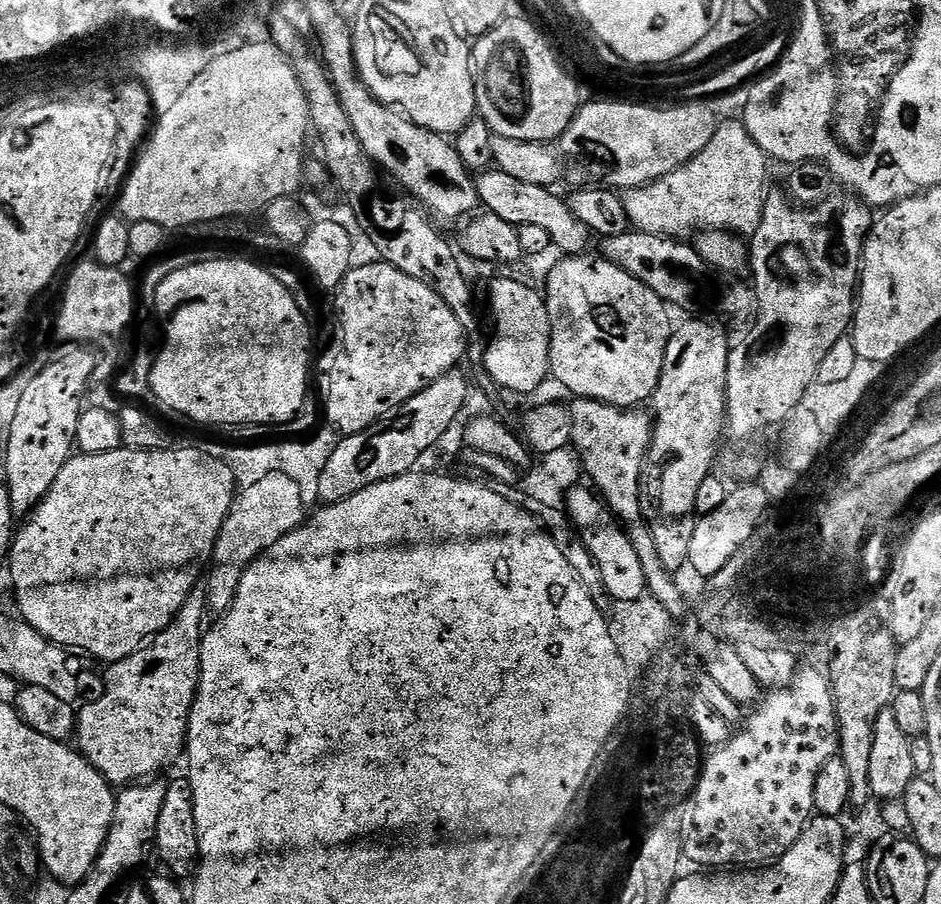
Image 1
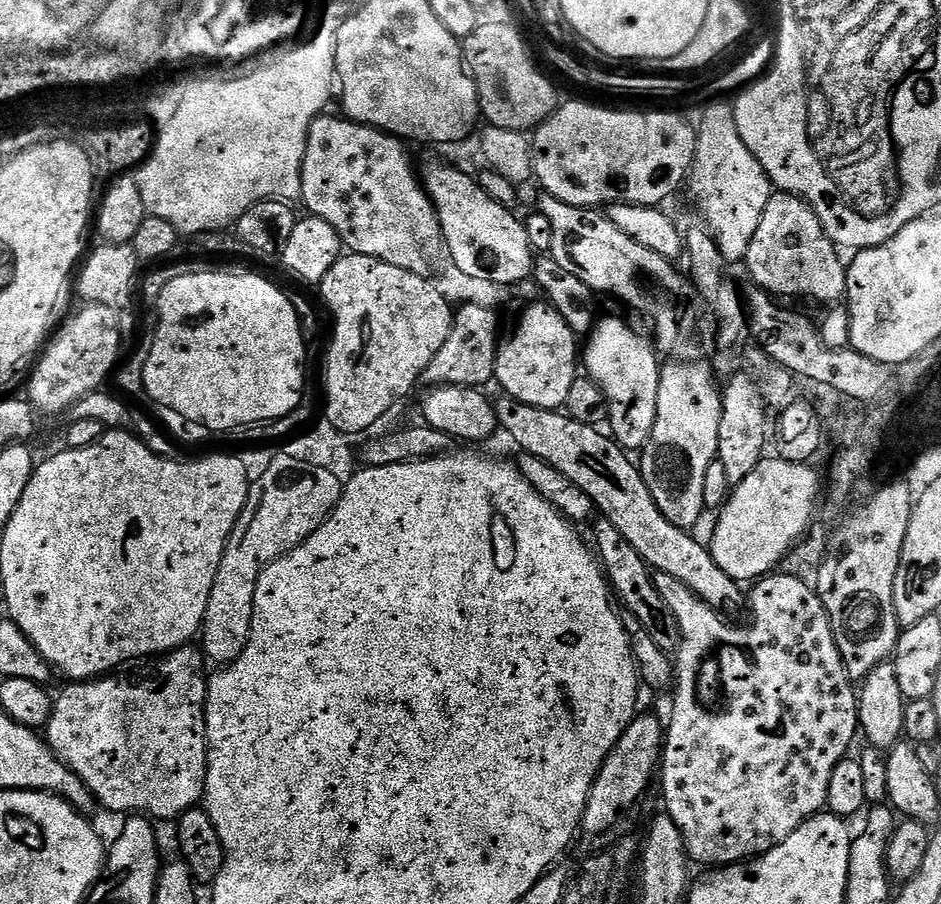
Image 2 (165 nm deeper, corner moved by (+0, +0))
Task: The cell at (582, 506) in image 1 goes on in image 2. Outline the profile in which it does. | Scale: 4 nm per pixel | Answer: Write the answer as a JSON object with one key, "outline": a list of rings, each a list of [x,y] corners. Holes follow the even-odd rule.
{"outline":[[[653,571],[653,572],[652,572],[652,580],[653,580],[653,586],[654,586],[654,587],[656,587],[656,588],[657,588],[657,592],[658,592],[658,594],[660,594],[660,595],[661,595],[661,598],[662,598],[662,602],[664,602],[664,603],[665,603],[665,604],[666,604],[666,606],[668,606],[668,607],[669,607],[669,608],[670,608],[670,613],[672,613],[672,614],[673,614],[673,616],[674,616],[674,618],[675,618],[675,619],[676,619],[676,620],[677,620],[677,624],[678,624],[678,626],[679,626],[679,627],[680,627],[680,634],[681,634],[681,638],[680,638],[680,643],[679,643],[679,647],[678,647],[678,655],[679,655],[679,654],[680,654],[680,660],[679,660],[679,656],[678,656],[678,659],[677,659],[677,660],[676,660],[676,661],[675,661],[675,664],[674,664],[674,693],[675,693],[675,692],[676,692],[676,697],[674,697],[674,698],[673,698],[673,700],[672,700],[672,721],[670,721],[670,722],[669,722],[669,721],[667,721],[667,724],[666,724],[666,735],[665,735],[665,738],[664,738],[664,755],[663,755],[663,757],[662,757],[662,759],[661,759],[661,762],[660,762],[660,766],[659,766],[659,769],[658,769],[658,788],[659,788],[659,784],[660,784],[660,792],[661,792],[661,794],[662,794],[662,795],[664,795],[664,808],[663,808],[663,811],[664,811],[664,812],[665,812],[665,813],[666,813],[666,815],[667,815],[667,816],[668,816],[668,817],[669,817],[669,818],[671,818],[671,820],[672,820],[672,821],[673,821],[673,822],[674,822],[674,826],[678,826],[678,830],[679,830],[679,831],[680,831],[680,833],[681,833],[681,834],[682,834],[682,838],[683,838],[683,839],[684,839],[684,847],[685,847],[685,849],[686,849],[686,851],[687,851],[687,853],[688,853],[688,855],[689,855],[689,857],[691,857],[691,859],[692,859],[692,860],[693,860],[693,861],[695,861],[695,863],[696,863],[696,860],[697,860],[697,862],[698,862],[698,863],[700,863],[700,864],[708,864],[708,865],[704,865],[704,866],[727,866],[727,865],[729,865],[729,864],[743,864],[743,863],[745,863],[745,862],[747,862],[747,861],[749,861],[749,860],[751,860],[751,859],[753,859],[753,858],[755,858],[755,857],[758,857],[758,856],[760,856],[760,855],[762,855],[762,853],[764,853],[764,852],[768,852],[768,851],[769,851],[769,850],[771,850],[771,848],[773,848],[773,847],[774,847],[774,846],[778,846],[778,845],[779,845],[779,844],[781,844],[781,843],[782,843],[782,842],[786,842],[786,838],[790,838],[790,834],[794,834],[794,830],[798,830],[798,826],[802,826],[802,822],[806,822],[806,821],[807,821],[807,820],[808,820],[808,819],[809,819],[809,818],[811,818],[811,817],[812,817],[812,816],[814,816],[814,815],[816,815],[816,813],[818,813],[818,812],[823,812],[823,811],[825,811],[825,808],[826,808],[826,805],[827,805],[827,802],[828,802],[828,791],[829,791],[829,790],[830,790],[830,774],[834,774],[834,766],[838,766],[838,762],[842,762],[842,761],[843,761],[843,760],[844,760],[844,759],[846,759],[846,757],[847,757],[847,756],[848,756],[848,755],[849,755],[849,753],[851,753],[851,752],[848,752],[848,751],[850,751],[850,750],[851,750],[851,748],[852,748],[852,743],[854,743],[854,742],[855,742],[855,740],[856,740],[856,736],[857,736],[857,740],[858,740],[858,729],[859,729],[859,726],[860,726],[860,705],[859,705],[859,703],[858,703],[858,692],[857,692],[857,689],[856,689],[856,688],[855,688],[855,687],[854,687],[854,684],[853,684],[853,681],[851,681],[851,680],[849,680],[849,679],[848,679],[848,671],[847,671],[847,670],[846,670],[846,666],[845,666],[845,665],[844,665],[844,659],[843,659],[843,658],[842,658],[842,654],[841,654],[841,653],[840,653],[840,650],[839,650],[839,648],[838,648],[838,642],[837,642],[837,641],[836,641],[836,635],[835,635],[835,634],[834,634],[834,630],[833,630],[833,629],[832,629],[832,620],[831,620],[831,619],[830,619],[830,618],[829,618],[829,617],[828,617],[828,607],[826,607],[826,606],[825,606],[825,605],[824,605],[824,600],[823,600],[823,598],[821,598],[821,596],[820,596],[820,594],[819,594],[819,591],[817,591],[817,589],[816,589],[816,588],[815,588],[815,587],[813,587],[813,585],[812,585],[812,588],[811,588],[811,586],[810,586],[810,585],[808,585],[808,584],[807,584],[807,582],[806,582],[806,581],[804,581],[804,580],[799,580],[799,578],[798,578],[798,577],[796,577],[796,576],[776,576],[776,575],[777,575],[777,574],[769,574],[769,575],[767,575],[767,576],[765,576],[765,577],[763,577],[763,578],[761,578],[761,579],[759,579],[759,580],[757,580],[757,581],[755,581],[755,584],[754,584],[754,587],[753,587],[753,588],[756,588],[756,589],[754,589],[754,590],[753,590],[753,592],[750,592],[750,620],[751,620],[751,616],[752,616],[752,625],[750,625],[750,626],[749,626],[749,628],[740,628],[740,627],[744,627],[744,626],[737,626],[737,625],[736,625],[736,624],[735,624],[735,623],[732,623],[732,622],[729,622],[729,621],[728,621],[728,620],[727,620],[727,619],[725,619],[725,617],[723,617],[723,616],[721,616],[721,615],[720,615],[720,613],[718,613],[718,612],[715,612],[715,610],[713,610],[713,609],[712,609],[712,608],[711,608],[711,606],[709,606],[709,605],[708,605],[708,604],[707,604],[707,603],[706,603],[706,601],[704,601],[704,600],[703,600],[703,599],[702,599],[702,598],[698,598],[698,594],[694,594],[694,593],[693,593],[693,592],[692,592],[692,591],[690,591],[690,589],[689,589],[689,588],[687,588],[687,587],[686,587],[686,585],[684,585],[684,584],[683,584],[683,583],[682,583],[682,582],[678,582],[678,578],[670,578],[670,574],[662,574],[662,573],[661,573],[661,572],[658,572],[658,571]]]}

